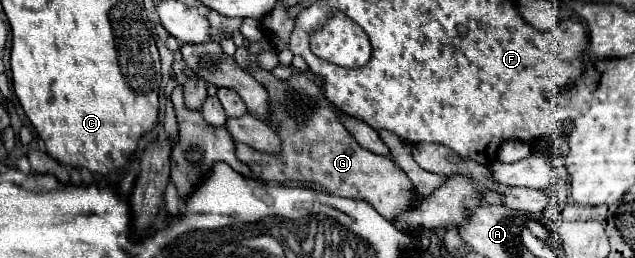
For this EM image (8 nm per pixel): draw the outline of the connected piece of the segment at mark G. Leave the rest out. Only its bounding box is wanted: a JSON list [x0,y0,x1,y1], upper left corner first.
[234,48,416,222]

